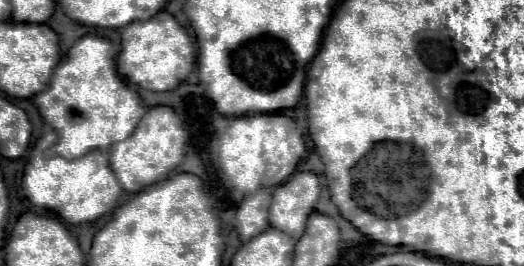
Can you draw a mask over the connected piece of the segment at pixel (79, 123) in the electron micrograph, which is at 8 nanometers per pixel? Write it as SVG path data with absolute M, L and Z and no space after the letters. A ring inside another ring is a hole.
M84 35L72 45L66 59L54 69L50 85L32 101L42 119L58 133L54 151L64 159L78 159L94 149L108 149L128 139L146 113L140 95L118 75L112 41L96 35Z

